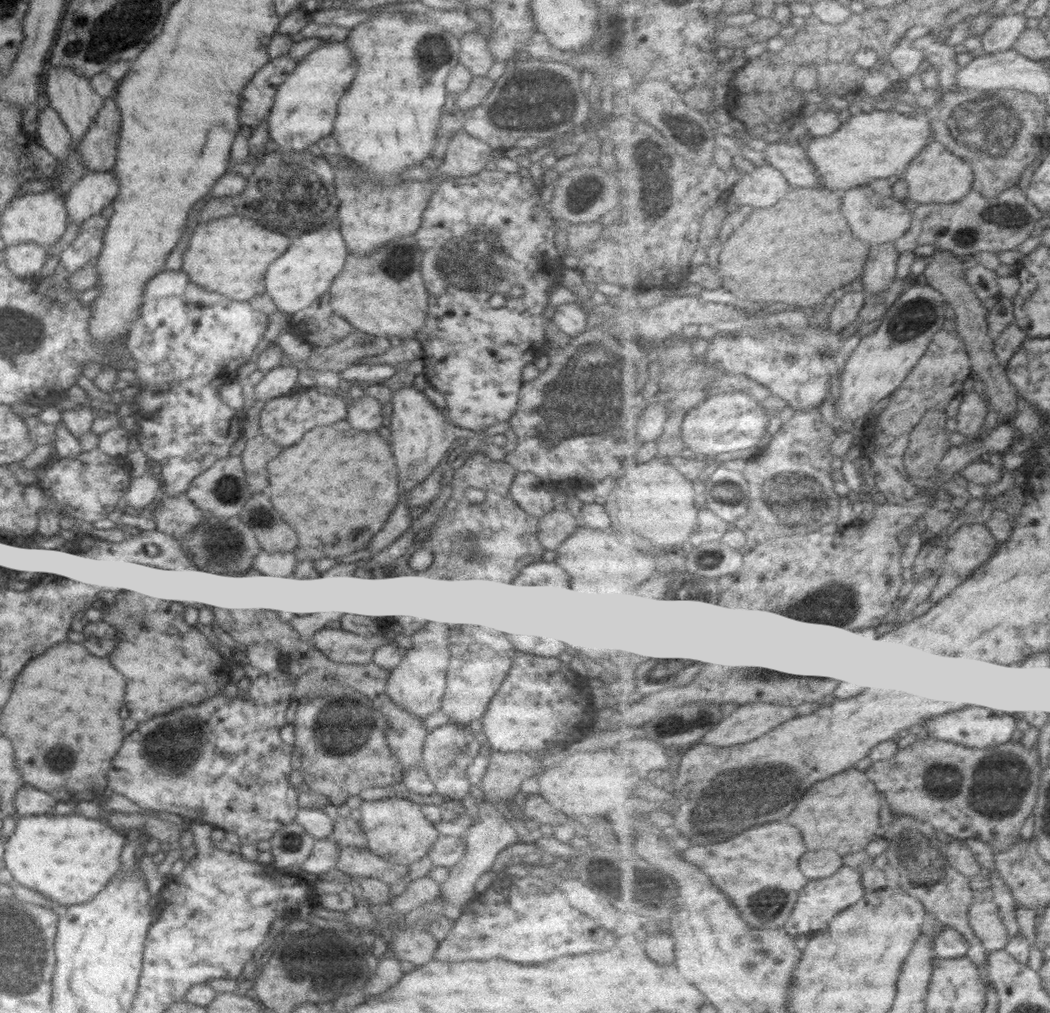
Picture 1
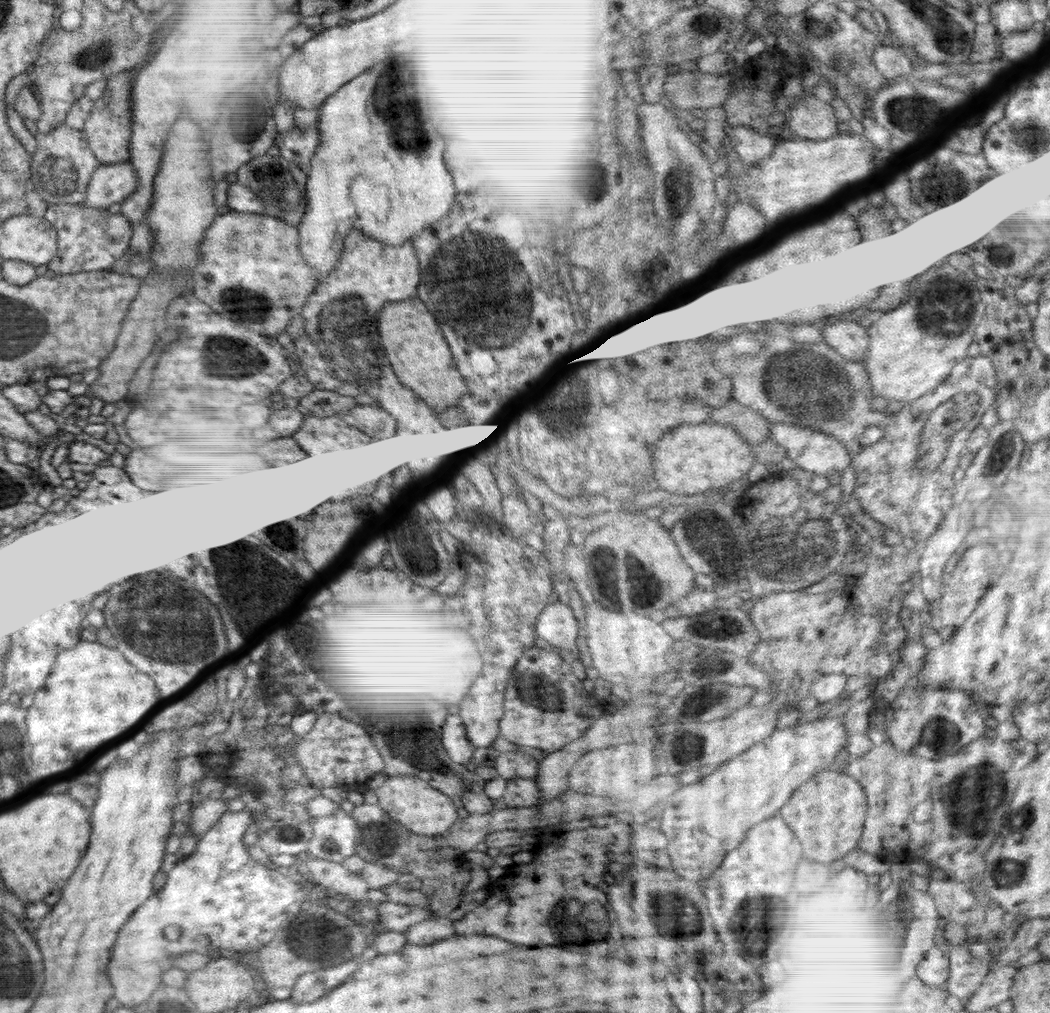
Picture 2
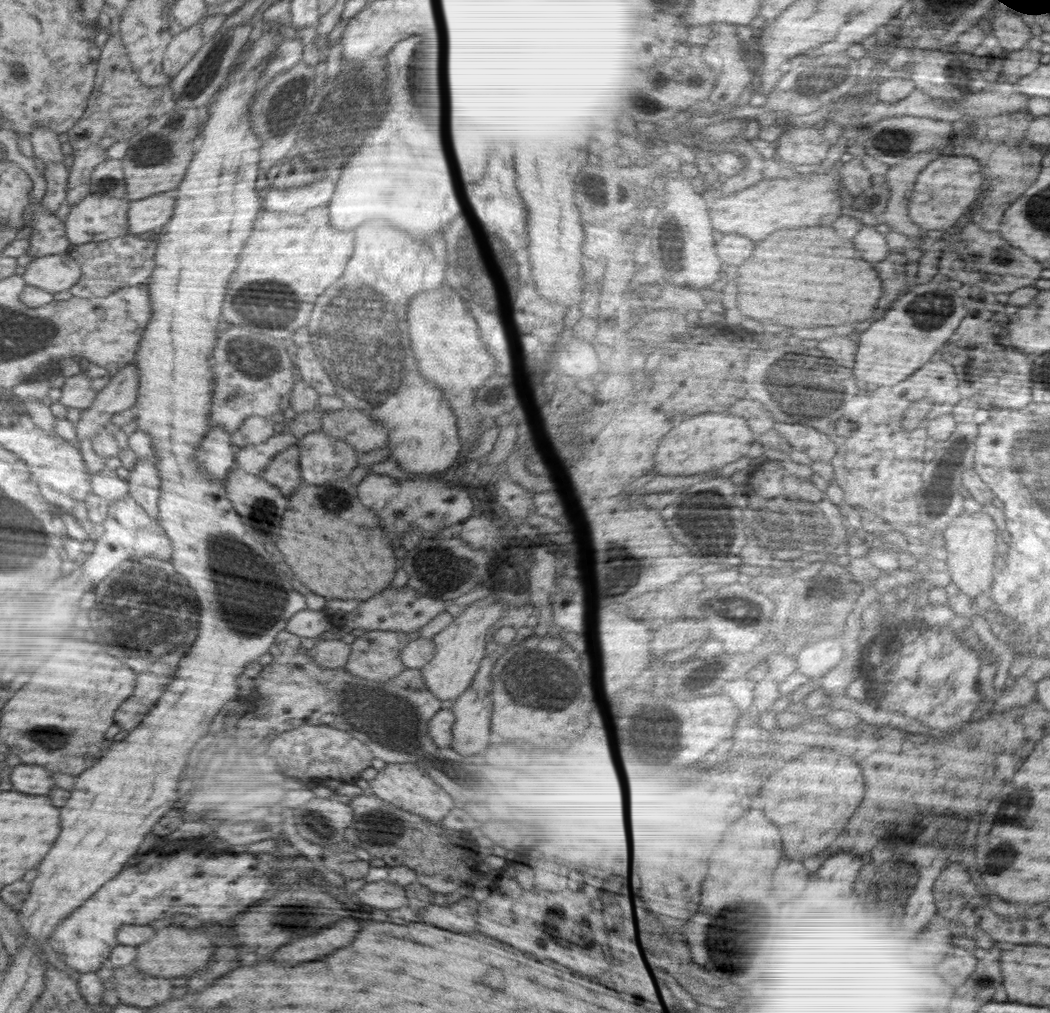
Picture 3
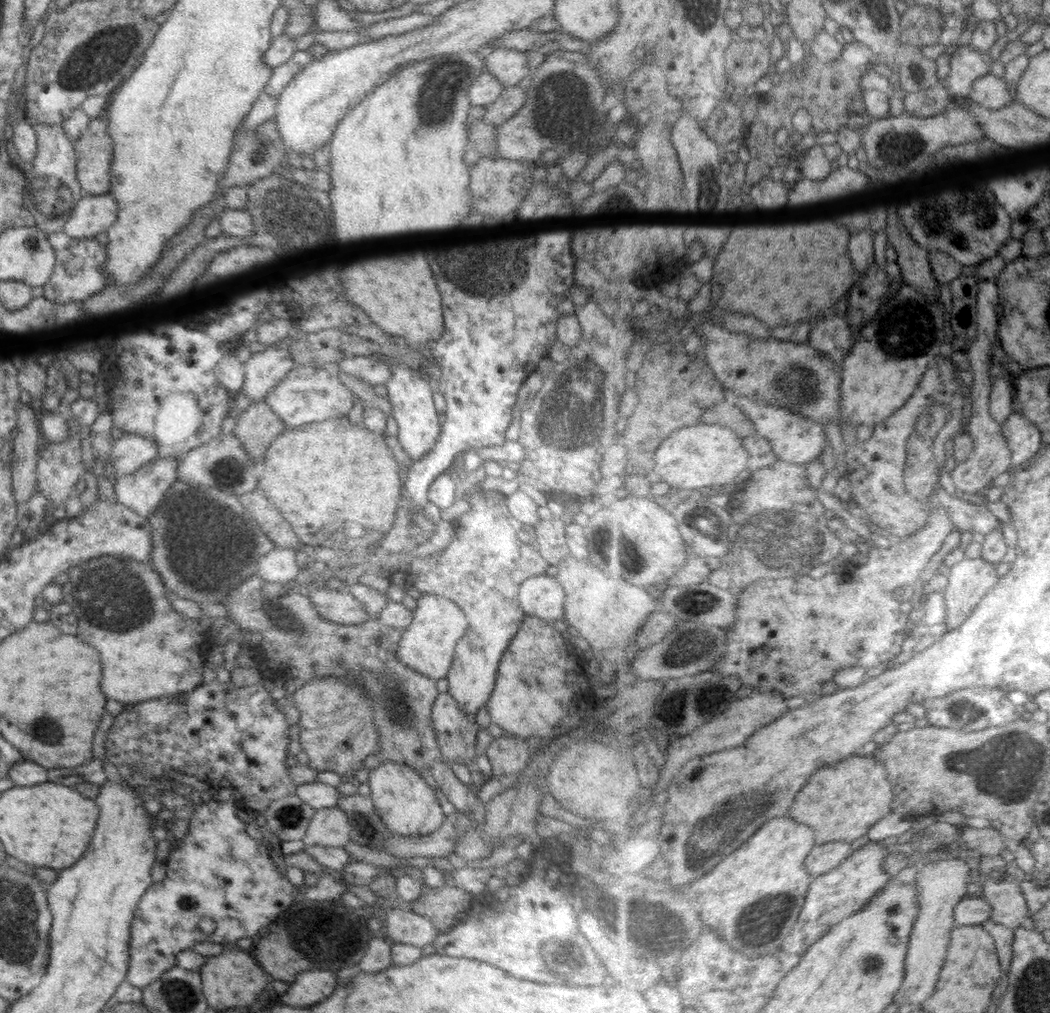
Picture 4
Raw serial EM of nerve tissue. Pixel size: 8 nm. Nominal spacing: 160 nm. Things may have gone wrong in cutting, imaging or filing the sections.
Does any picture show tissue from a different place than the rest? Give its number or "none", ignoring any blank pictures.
none

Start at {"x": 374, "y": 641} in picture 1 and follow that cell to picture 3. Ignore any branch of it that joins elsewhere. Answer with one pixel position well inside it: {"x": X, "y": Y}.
{"x": 330, "y": 654}

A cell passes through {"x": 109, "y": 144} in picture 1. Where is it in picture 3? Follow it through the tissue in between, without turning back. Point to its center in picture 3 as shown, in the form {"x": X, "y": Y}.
{"x": 161, "y": 150}

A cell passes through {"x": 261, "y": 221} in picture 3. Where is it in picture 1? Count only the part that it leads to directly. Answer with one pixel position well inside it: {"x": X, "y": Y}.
{"x": 230, "y": 257}

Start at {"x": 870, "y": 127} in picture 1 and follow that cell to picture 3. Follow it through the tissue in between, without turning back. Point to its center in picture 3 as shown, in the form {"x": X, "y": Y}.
{"x": 774, "y": 205}

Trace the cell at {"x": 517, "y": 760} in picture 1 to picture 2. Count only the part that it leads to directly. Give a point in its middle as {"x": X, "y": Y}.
{"x": 509, "y": 765}

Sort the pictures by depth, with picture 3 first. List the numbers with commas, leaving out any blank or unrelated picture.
3, 2, 4, 1

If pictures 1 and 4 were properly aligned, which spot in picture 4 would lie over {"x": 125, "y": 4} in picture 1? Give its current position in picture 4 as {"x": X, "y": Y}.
{"x": 104, "y": 28}

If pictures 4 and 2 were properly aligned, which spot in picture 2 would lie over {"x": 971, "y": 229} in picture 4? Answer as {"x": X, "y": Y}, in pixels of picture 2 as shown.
{"x": 1004, "y": 236}

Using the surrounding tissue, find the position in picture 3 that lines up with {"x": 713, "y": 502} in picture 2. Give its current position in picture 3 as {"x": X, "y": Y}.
{"x": 716, "y": 478}

